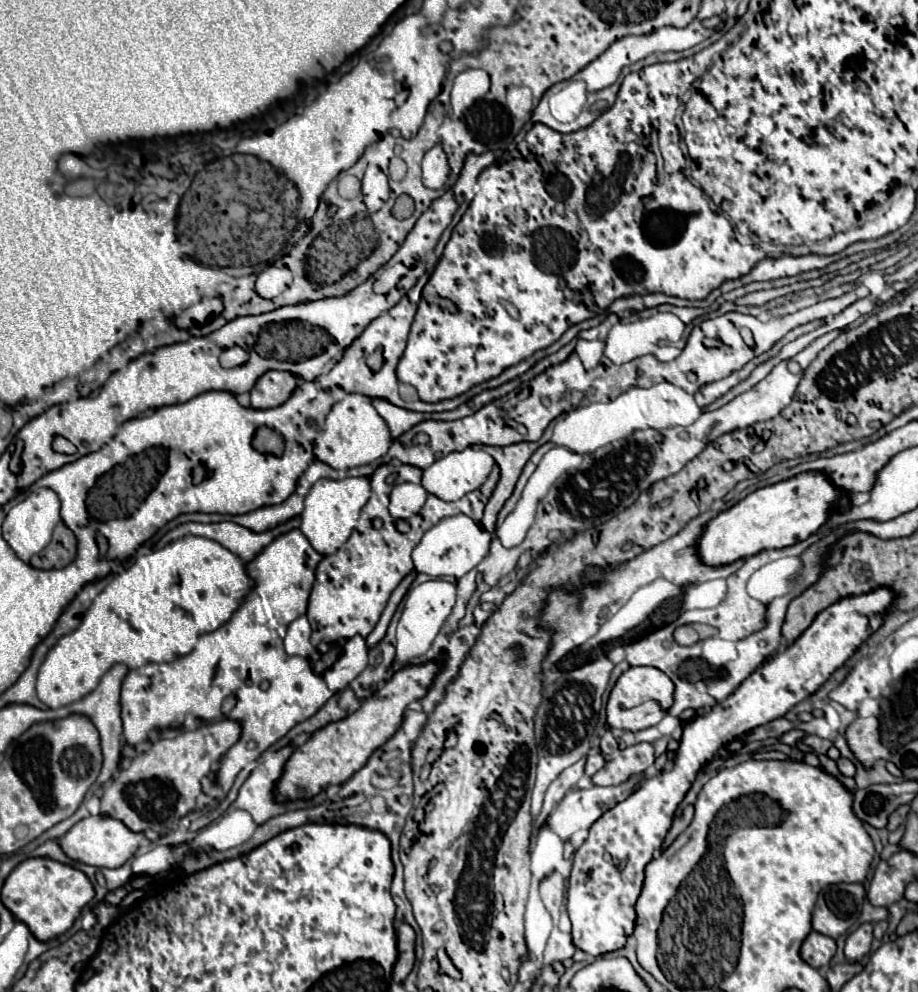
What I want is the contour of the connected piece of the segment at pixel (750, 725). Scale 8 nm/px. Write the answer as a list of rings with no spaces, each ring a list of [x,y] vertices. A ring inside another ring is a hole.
[[[879,587],[865,595],[845,597],[841,601],[833,603],[831,607],[827,607],[825,611],[821,611],[815,617],[815,621],[795,639],[795,643],[791,647],[787,647],[783,653],[775,655],[763,667],[755,669],[723,703],[713,705],[709,713],[695,717],[693,721],[689,721],[683,727],[683,735],[679,741],[679,749],[675,751],[671,771],[663,769],[657,775],[647,777],[641,785],[637,785],[637,789],[627,799],[623,799],[621,803],[617,803],[615,807],[605,811],[591,825],[587,841],[575,851],[573,867],[571,867],[571,875],[569,875],[569,887],[567,887],[567,915],[571,919],[571,937],[573,937],[573,943],[577,949],[585,951],[587,955],[599,957],[603,953],[617,951],[627,943],[627,937],[635,929],[635,901],[641,893],[645,865],[653,859],[653,853],[657,851],[657,847],[661,847],[661,843],[671,827],[673,813],[675,813],[677,805],[683,801],[683,797],[687,795],[691,783],[697,779],[699,771],[717,755],[717,751],[723,745],[753,731],[759,725],[765,725],[769,721],[783,717],[791,707],[795,707],[803,699],[817,693],[817,689],[859,649],[859,645],[865,643],[883,625],[883,619],[887,615],[891,601],[893,601],[893,591],[887,587]]]

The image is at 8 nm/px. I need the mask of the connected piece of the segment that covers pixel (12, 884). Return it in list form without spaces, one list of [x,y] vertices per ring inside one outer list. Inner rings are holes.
[[[25,859],[5,879],[1,901],[11,911],[13,919],[25,923],[37,941],[49,941],[71,929],[81,909],[95,897],[95,889],[87,875],[53,859]]]

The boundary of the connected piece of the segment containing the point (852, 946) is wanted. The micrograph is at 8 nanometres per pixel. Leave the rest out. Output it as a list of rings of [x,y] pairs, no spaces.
[[[863,923],[857,927],[857,931],[853,931],[847,937],[845,943],[845,957],[849,963],[859,963],[871,949],[871,941],[873,941],[873,925]]]

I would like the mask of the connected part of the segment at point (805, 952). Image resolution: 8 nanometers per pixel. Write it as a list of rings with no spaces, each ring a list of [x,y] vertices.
[[[811,931],[801,945],[803,961],[809,963],[815,969],[821,969],[821,967],[829,965],[833,955],[835,955],[835,941],[827,935],[817,933],[817,931]]]

